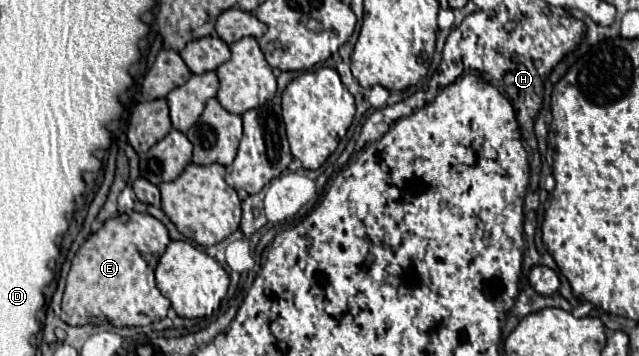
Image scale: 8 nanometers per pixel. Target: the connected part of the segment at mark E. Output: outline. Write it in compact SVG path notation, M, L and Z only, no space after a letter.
M132 211L130 215L122 213L114 219L108 219L98 233L94 233L80 245L80 249L72 259L72 267L66 279L66 291L62 299L62 315L60 315L62 321L68 325L108 321L116 327L134 327L134 325L150 325L154 321L164 319L166 311L170 309L170 301L158 291L154 283L154 269L160 255L166 251L168 243L170 237L164 223L160 223L152 215Z

